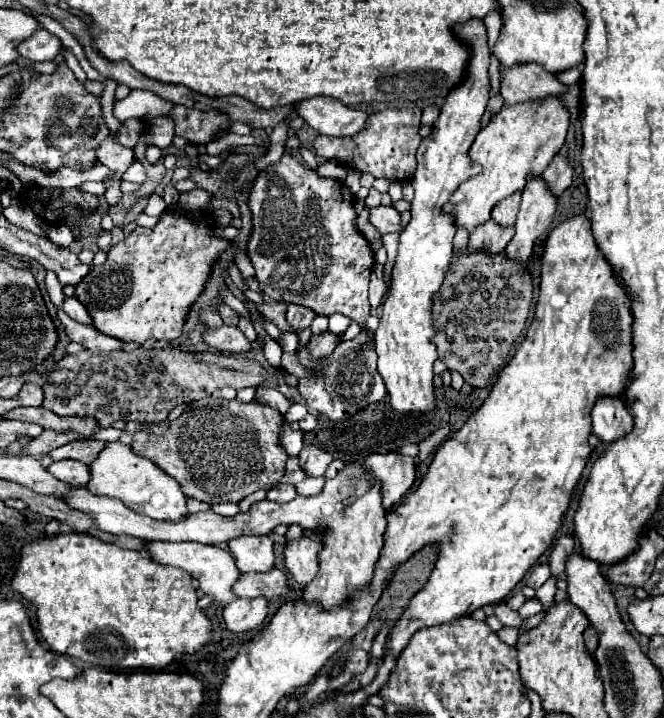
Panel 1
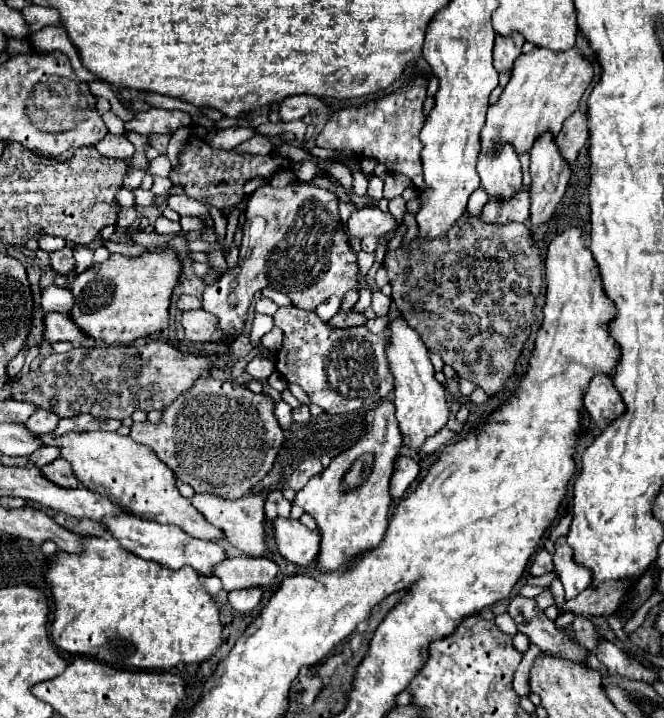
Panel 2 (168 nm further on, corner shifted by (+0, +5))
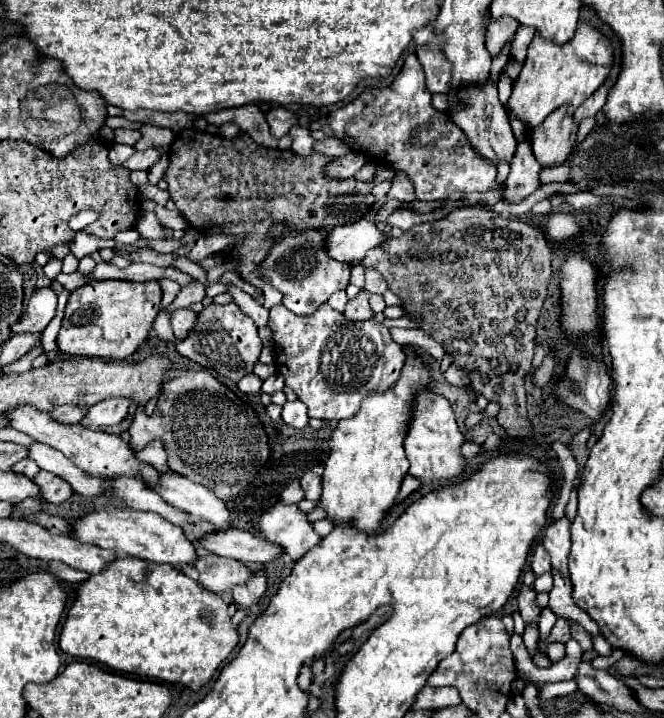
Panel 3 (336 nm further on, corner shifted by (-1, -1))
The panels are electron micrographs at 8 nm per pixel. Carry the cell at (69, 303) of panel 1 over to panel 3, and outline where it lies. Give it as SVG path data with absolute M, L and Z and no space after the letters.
M51 287L35 289L29 299L25 315L11 327L11 333L43 333L49 321L55 317L57 309L57 295Z

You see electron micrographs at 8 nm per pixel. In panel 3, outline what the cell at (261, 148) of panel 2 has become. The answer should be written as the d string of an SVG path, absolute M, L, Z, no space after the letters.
M271 107L271 109L265 113L265 119L267 119L267 123L269 123L269 127L271 127L271 135L273 135L275 139L281 139L283 135L289 133L289 129L291 129L293 125L297 125L295 113L291 113L291 111L283 109L283 107Z

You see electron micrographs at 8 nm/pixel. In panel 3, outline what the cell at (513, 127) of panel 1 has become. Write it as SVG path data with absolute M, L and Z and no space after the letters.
M579 21L573 39L563 45L555 45L553 41L547 41L539 33L535 33L527 49L527 59L521 75L513 85L509 113L515 113L527 127L537 127L553 109L561 105L569 105L569 113L573 113L607 79L611 65L611 41L591 23Z

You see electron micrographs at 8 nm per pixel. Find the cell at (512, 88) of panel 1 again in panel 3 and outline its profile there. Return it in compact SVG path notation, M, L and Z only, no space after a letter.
M501 17L501 19L489 19L487 23L487 31L485 31L485 47L491 55L497 55L503 45L515 35L517 31L517 21L513 21L511 17Z

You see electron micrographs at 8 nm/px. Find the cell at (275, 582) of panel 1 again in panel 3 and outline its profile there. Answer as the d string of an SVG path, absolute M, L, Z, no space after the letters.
M213 553L197 557L193 567L199 571L199 583L213 593L231 591L235 585L245 583L251 575L243 563Z

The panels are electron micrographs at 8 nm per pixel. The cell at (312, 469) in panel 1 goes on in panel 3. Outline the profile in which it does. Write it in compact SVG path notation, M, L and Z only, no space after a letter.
M307 471L307 473L303 475L301 487L305 489L305 499L317 501L317 497L321 497L321 477L315 475L313 471Z

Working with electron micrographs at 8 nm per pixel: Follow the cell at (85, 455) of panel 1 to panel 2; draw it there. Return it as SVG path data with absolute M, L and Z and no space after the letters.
M42 445L40 449L36 449L32 455L30 455L30 459L38 465L38 467L44 467L44 465L48 465L50 461L54 461L54 459L58 459L60 457L60 451L56 449L56 447L52 447L52 445Z

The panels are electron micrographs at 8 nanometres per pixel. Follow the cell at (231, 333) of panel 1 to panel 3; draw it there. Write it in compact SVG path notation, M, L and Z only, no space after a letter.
M175 309L171 313L171 327L177 341L181 341L181 337L185 337L185 333L193 327L193 321L197 321L197 315L191 309Z

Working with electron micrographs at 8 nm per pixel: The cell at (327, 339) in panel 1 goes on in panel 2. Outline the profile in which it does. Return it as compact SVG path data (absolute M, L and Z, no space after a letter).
M348 309L348 311L340 311L340 313L336 313L336 315L328 321L328 325L334 327L334 329L348 329L348 327L364 325L364 323L366 323L366 317L364 317L362 313L352 311L352 309Z

